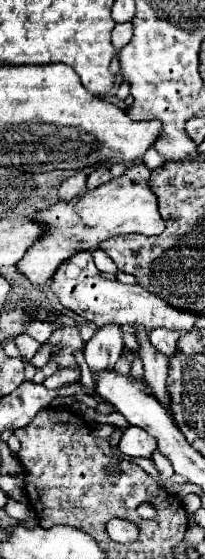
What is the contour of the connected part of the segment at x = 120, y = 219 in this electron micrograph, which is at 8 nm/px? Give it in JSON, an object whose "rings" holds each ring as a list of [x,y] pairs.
{"rings":[[[143,163],[131,165],[121,177],[111,179],[109,183],[99,185],[93,191],[87,191],[71,201],[55,203],[45,211],[33,215],[35,221],[43,223],[47,233],[27,249],[25,257],[17,263],[19,271],[29,277],[31,283],[43,285],[53,271],[69,257],[73,257],[81,249],[97,249],[103,239],[121,233],[143,233],[143,235],[159,235],[165,229],[165,223],[157,209],[157,195],[149,187],[151,169]]]}

